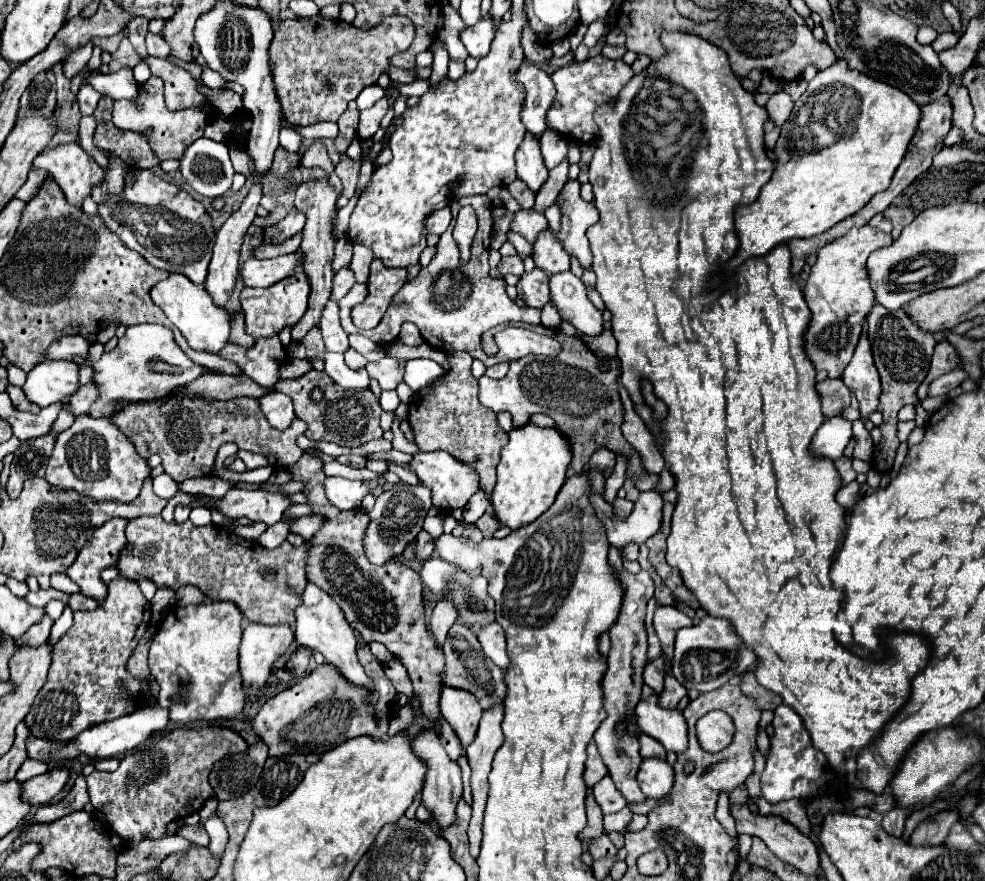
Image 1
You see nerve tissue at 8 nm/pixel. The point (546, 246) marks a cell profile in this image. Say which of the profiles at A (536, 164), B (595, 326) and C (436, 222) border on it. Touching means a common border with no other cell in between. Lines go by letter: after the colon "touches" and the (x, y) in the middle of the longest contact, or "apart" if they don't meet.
A: apart
B: touches (560, 272)
C: apart

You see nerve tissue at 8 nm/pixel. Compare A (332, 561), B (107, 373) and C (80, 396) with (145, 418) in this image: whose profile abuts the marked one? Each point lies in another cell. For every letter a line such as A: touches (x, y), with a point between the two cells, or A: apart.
A: touches (297, 461)
B: touches (143, 401)
C: apart

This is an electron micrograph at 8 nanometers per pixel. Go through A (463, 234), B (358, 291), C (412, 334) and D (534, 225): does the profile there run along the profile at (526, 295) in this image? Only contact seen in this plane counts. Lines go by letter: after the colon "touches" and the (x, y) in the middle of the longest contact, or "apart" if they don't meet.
A: apart
B: touches (533, 307)
C: apart
D: apart

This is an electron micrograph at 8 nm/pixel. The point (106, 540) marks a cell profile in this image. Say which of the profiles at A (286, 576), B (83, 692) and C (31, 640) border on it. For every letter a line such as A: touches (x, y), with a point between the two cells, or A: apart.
A: touches (127, 543)
B: touches (107, 593)
C: apart

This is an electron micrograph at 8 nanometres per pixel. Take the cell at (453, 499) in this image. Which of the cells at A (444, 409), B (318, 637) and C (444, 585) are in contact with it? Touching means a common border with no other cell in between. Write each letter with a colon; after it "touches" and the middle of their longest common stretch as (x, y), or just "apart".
A: touches (456, 459)
B: apart
C: apart

